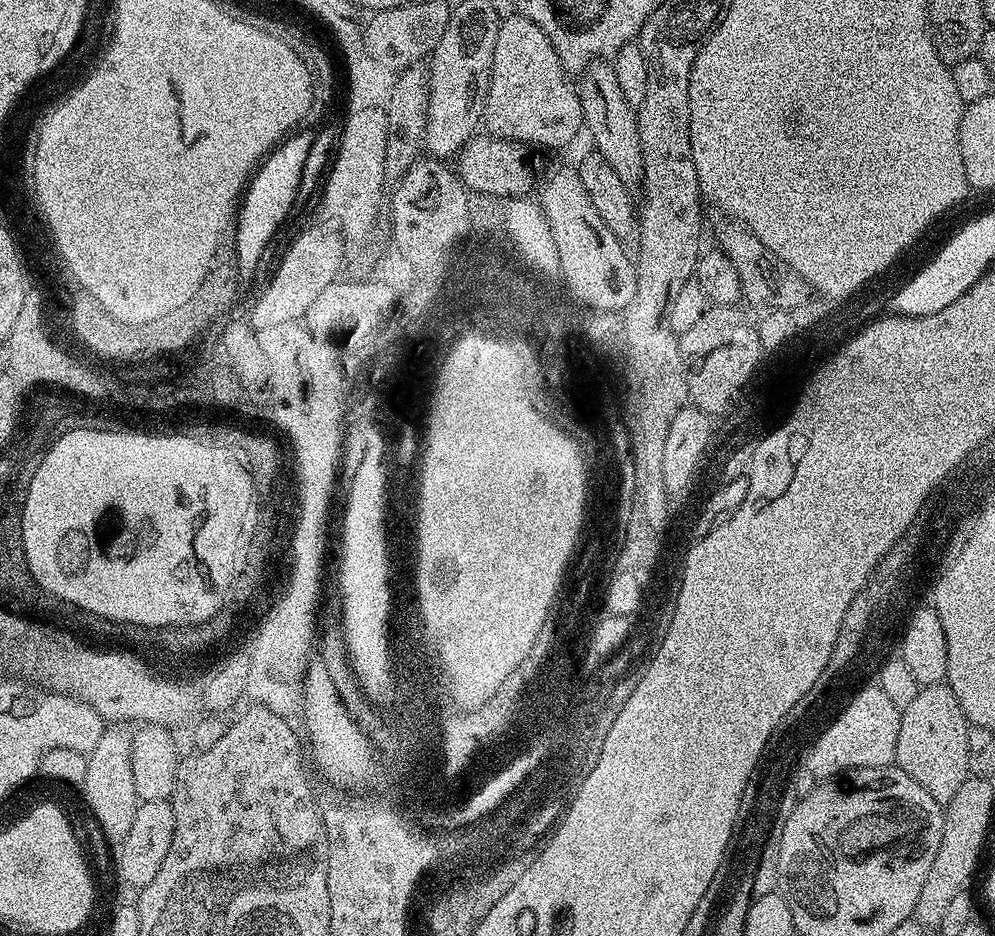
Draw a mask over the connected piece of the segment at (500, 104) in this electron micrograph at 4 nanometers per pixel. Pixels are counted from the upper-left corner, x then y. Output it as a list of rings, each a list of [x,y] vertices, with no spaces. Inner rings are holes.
[[[522,15],[505,16],[501,19],[500,29],[498,30],[498,38],[494,45],[494,54],[492,62],[492,73],[489,76],[488,97],[484,104],[483,123],[488,128],[487,131],[497,138],[519,142],[521,145],[528,144],[568,144],[576,136],[576,131],[581,131],[582,117],[580,114],[580,98],[575,87],[568,85],[570,80],[569,73],[565,72],[563,66],[558,62],[558,54],[554,54],[554,46],[550,46],[550,38],[546,38],[546,34],[534,23],[530,18]]]

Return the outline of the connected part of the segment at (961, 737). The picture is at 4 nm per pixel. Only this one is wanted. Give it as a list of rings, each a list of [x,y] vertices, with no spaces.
[[[947,683],[929,684],[921,687],[920,693],[900,713],[900,725],[898,726],[898,746],[896,747],[895,767],[901,768],[930,798],[934,798],[941,804],[947,806],[950,798],[958,794],[958,789],[969,779],[968,767],[966,766],[966,734],[970,727],[970,721],[964,715],[962,706],[954,694],[954,690]]]

